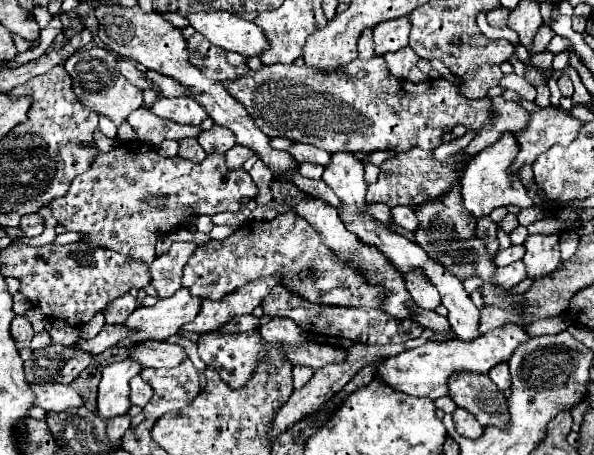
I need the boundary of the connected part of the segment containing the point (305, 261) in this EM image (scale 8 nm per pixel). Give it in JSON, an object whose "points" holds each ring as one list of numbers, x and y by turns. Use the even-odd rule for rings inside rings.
{"points":[[284,212,268,222,246,222,228,238,208,240,198,246,182,270,182,286,194,296,218,300,234,288,270,274,280,274,282,284,288,284,292,292,318,304,378,308,378,296,382,296,382,288,368,286,362,274,342,264,342,260,322,244,318,232,294,212]]}

